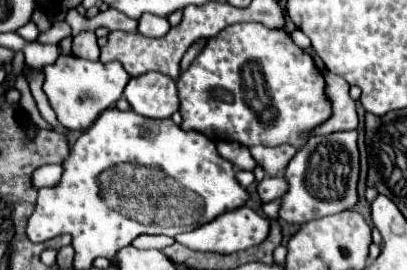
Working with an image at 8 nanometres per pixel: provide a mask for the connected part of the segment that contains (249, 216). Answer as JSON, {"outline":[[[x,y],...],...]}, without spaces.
{"outline":[[[241,207],[241,209],[235,209],[231,213],[225,213],[217,219],[213,219],[209,225],[201,225],[201,229],[193,229],[189,233],[177,235],[175,241],[189,247],[189,249],[195,249],[195,251],[235,253],[235,251],[243,251],[243,249],[249,249],[253,245],[259,245],[261,241],[265,241],[267,235],[269,235],[269,219],[257,215],[249,207]]]}

